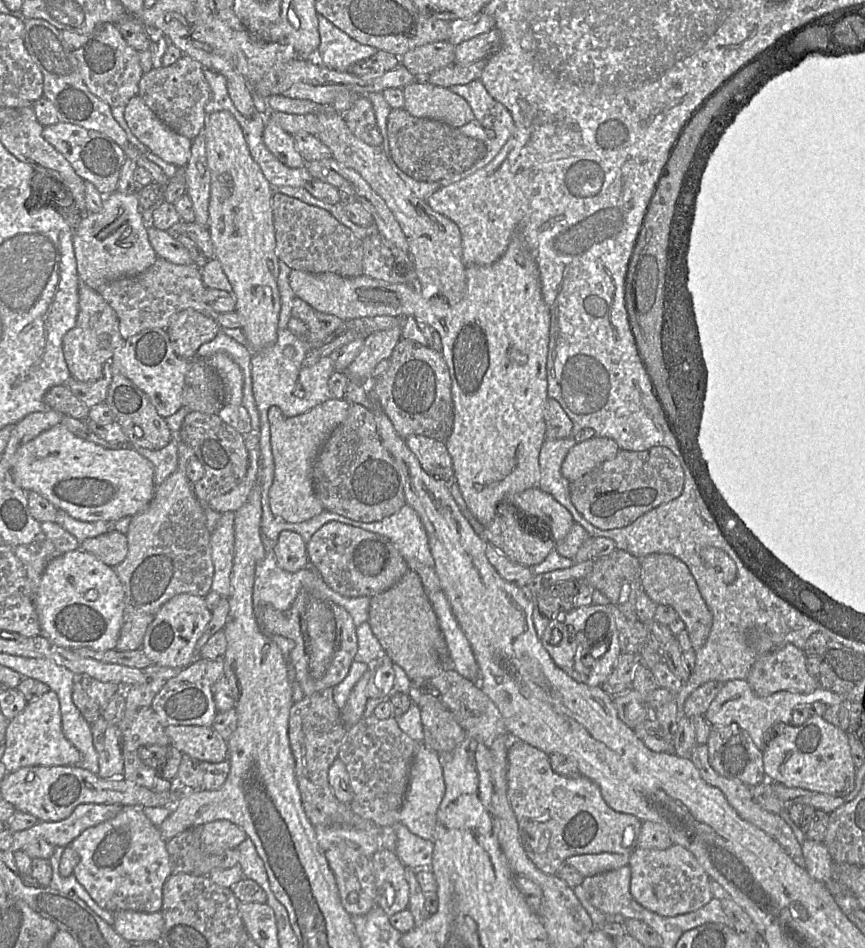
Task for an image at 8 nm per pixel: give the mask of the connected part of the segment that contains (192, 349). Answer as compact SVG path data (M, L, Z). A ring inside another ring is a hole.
M193 309L176 313L167 327L174 353L182 359L192 360L204 343L210 342L220 331L215 319Z

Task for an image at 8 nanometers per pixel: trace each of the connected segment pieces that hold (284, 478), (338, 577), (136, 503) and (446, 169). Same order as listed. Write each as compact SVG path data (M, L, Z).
M331 398L295 417L286 417L277 406L268 412L271 449L274 459L274 479L269 490L269 505L275 516L289 523L308 520L325 508L316 497L312 483L312 468L324 443L349 413L351 404L344 398Z
M337 521L327 522L312 535L307 553L309 564L324 582L345 597L372 597L391 588L409 570L399 550L386 537Z
M58 424L52 427L51 429L42 432L33 440L21 446L16 452L16 455L14 457L14 463L11 472L15 483L19 487L24 489L26 492L28 491L38 492L47 500L49 500L58 510L63 510L66 513L68 513L71 517L81 521L115 522L125 516L132 517L146 508L146 506L153 499L157 487L156 484L154 483L153 464L144 456L139 454L139 452L134 447L125 447L120 449L105 448L94 442L75 436L63 424Z
M392 109L387 118L387 137L393 161L407 175L417 181L435 182L447 179L471 168L486 153L486 144L462 134L442 121L412 116L405 109Z

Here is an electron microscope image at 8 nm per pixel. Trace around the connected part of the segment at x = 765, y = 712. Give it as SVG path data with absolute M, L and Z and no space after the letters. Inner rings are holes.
M731 680L721 684L718 694L704 716L711 726L736 724L750 736L757 748L763 751L779 725L791 725L792 711L795 707L815 702L832 706L844 701L845 698L820 687L809 694L780 691L766 697L759 697L753 692L746 680Z

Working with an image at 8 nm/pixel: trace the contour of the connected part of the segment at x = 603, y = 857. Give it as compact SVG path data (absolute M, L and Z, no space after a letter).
M603 852L571 856L565 860L565 864L587 877L628 866L629 859L630 854Z

